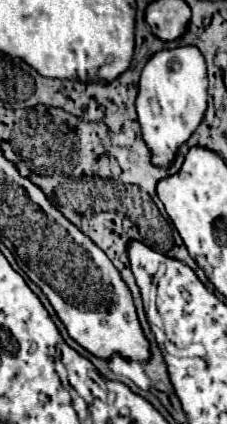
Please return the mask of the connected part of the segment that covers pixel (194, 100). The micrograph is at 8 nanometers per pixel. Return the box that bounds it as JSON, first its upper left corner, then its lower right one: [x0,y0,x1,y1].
[138,47,206,169]

